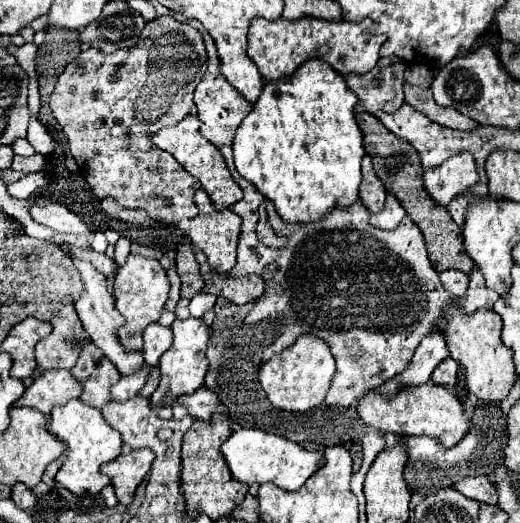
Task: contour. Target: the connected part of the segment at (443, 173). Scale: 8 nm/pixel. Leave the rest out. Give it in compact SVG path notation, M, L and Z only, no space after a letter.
M457 153L451 159L447 159L443 167L425 171L423 181L433 201L441 207L447 207L451 199L463 195L469 187L477 185L479 175L475 159L471 153Z

